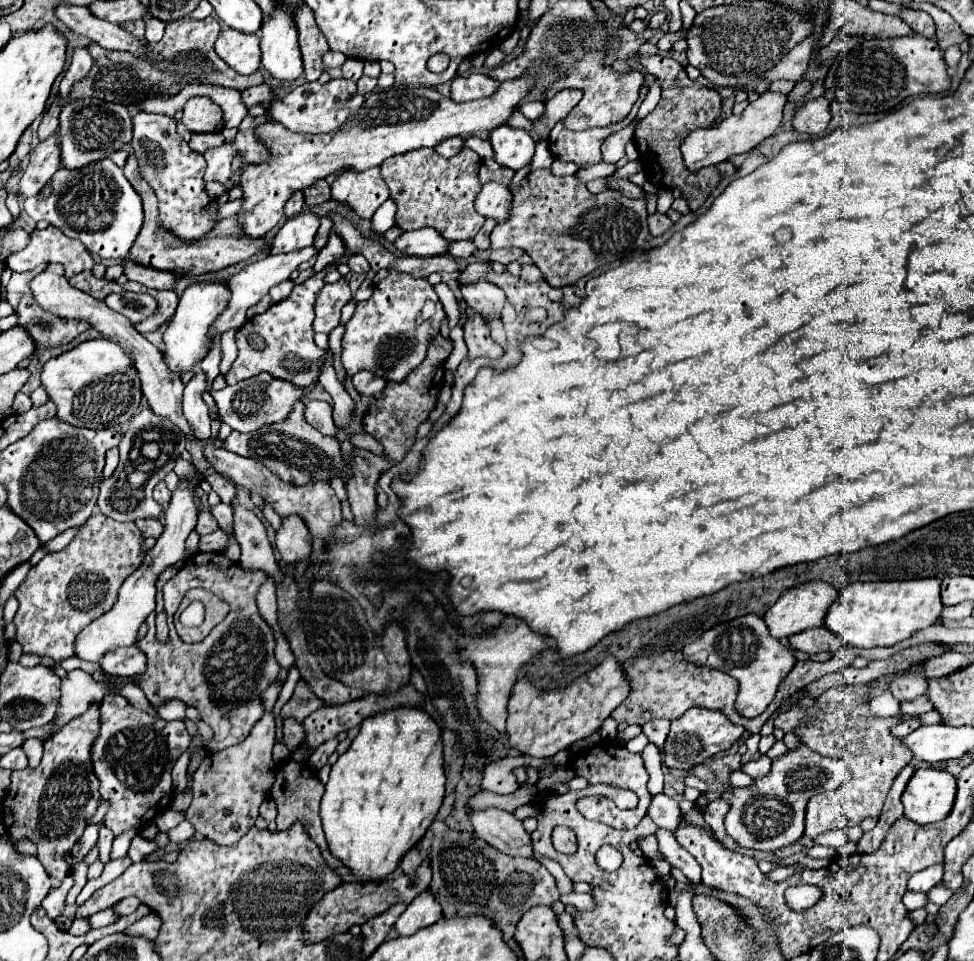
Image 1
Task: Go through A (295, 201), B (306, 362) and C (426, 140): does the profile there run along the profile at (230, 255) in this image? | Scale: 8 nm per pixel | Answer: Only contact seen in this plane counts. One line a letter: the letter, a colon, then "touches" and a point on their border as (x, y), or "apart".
A: apart
B: apart
C: touches (244, 230)

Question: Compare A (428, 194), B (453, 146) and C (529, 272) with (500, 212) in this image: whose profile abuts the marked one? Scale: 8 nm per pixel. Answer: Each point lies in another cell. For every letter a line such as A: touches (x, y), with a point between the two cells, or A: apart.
A: touches (474, 204)
B: apart
C: apart

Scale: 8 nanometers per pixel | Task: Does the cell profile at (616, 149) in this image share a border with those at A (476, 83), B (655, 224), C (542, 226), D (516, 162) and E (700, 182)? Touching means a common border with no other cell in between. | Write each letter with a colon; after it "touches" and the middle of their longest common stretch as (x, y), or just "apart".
A: apart
B: apart
C: apart
D: apart
E: touches (635, 129)

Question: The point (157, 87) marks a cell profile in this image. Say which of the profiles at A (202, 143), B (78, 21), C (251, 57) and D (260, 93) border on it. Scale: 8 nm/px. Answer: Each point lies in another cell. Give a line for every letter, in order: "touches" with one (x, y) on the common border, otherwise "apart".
A: apart
B: touches (124, 50)
C: touches (226, 61)
D: touches (252, 85)

